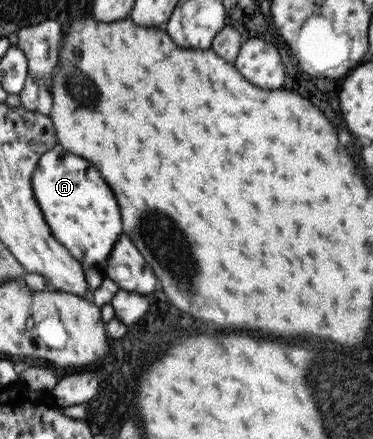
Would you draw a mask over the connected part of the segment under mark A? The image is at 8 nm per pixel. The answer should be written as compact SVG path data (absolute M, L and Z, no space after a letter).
M56 144L39 156L31 174L31 189L50 234L74 261L88 268L101 267L120 234L120 216L116 200L96 168Z

